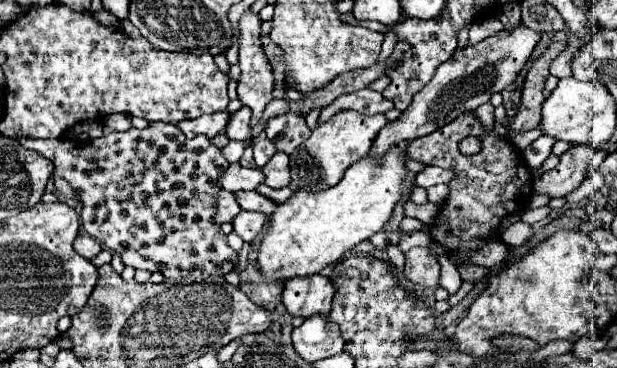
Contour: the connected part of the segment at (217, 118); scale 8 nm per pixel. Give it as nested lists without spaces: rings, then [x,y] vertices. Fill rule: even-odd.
[[[214,112],[214,114],[204,114],[204,116],[198,116],[194,120],[182,120],[182,124],[176,124],[184,136],[198,136],[198,134],[204,134],[208,138],[214,138],[216,134],[220,134],[228,122],[230,114],[228,112]]]

